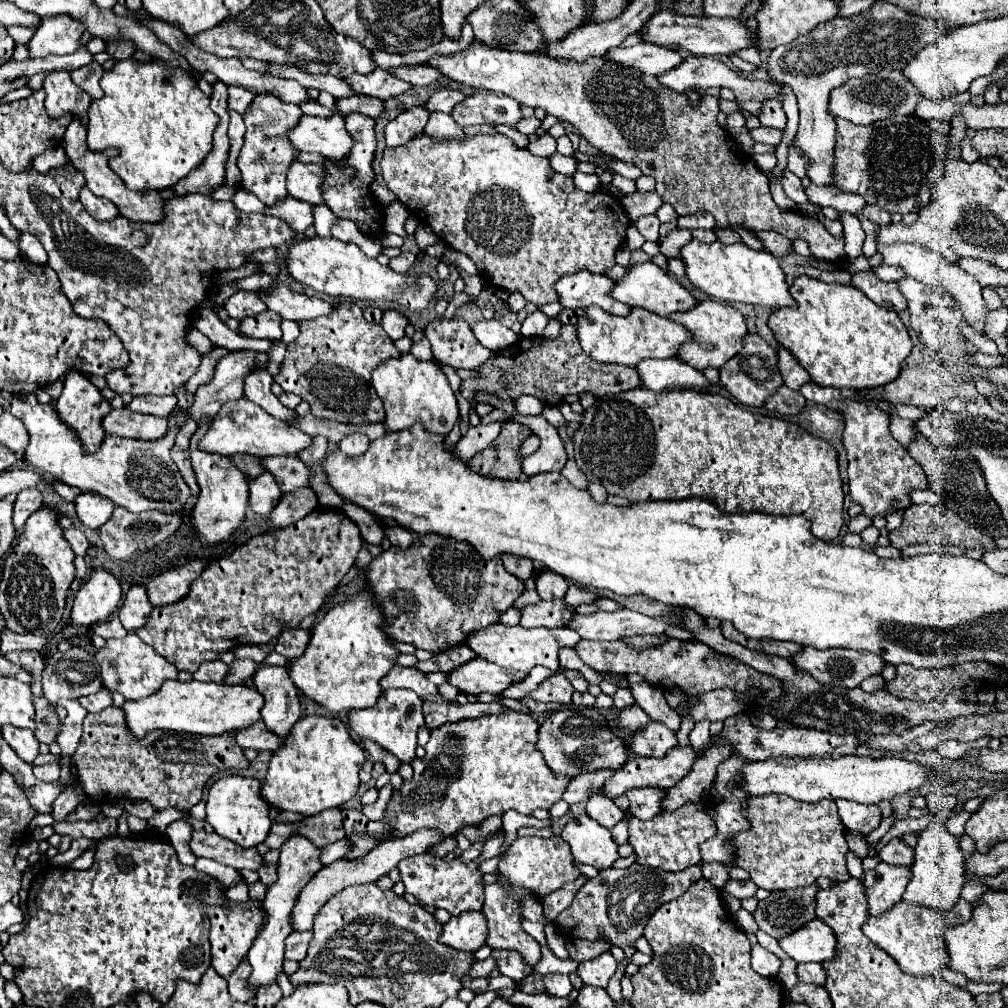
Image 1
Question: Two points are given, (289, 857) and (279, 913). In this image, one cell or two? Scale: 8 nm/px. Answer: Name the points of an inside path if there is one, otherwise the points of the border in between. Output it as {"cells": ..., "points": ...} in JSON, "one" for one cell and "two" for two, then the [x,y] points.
{"cells":"one","points":[[279,912]]}

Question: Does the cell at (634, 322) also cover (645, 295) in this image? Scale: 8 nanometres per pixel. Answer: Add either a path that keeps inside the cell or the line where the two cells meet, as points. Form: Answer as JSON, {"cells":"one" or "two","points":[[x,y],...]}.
{"cells":"two","points":[[631,308],[645,308],[646,310],[649,310],[650,312],[657,314],[658,316],[668,317]]}

